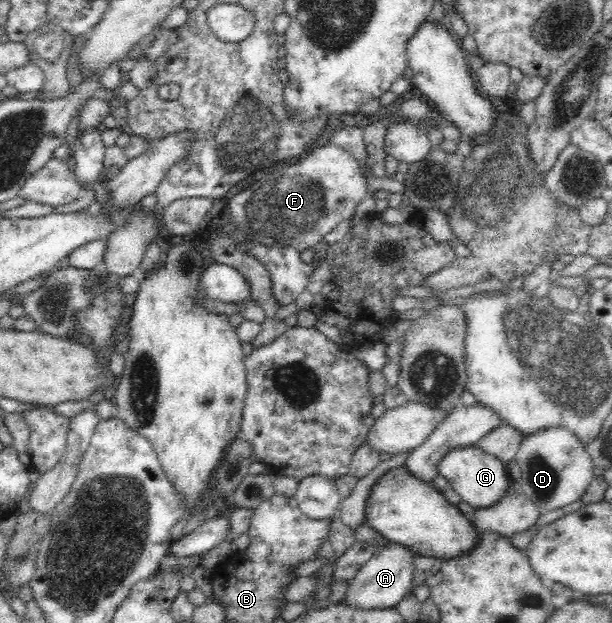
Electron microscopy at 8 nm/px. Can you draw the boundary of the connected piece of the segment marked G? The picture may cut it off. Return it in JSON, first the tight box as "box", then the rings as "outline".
{"box":[437,445,513,509],"outline":[[[461,445],[445,453],[437,463],[437,475],[447,479],[460,498],[476,509],[497,503],[507,493],[509,483],[513,482],[506,472],[506,463],[476,445]]]}

